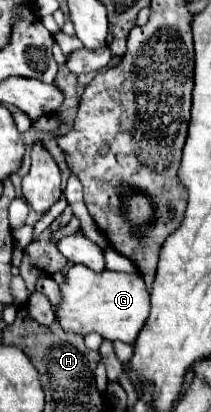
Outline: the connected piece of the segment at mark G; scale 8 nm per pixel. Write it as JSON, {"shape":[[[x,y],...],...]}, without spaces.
{"shape":[[[71,264],[59,284],[61,302],[55,306],[55,316],[65,332],[87,336],[97,332],[105,340],[121,340],[133,344],[149,316],[149,292],[139,274],[93,272],[83,264]]]}

